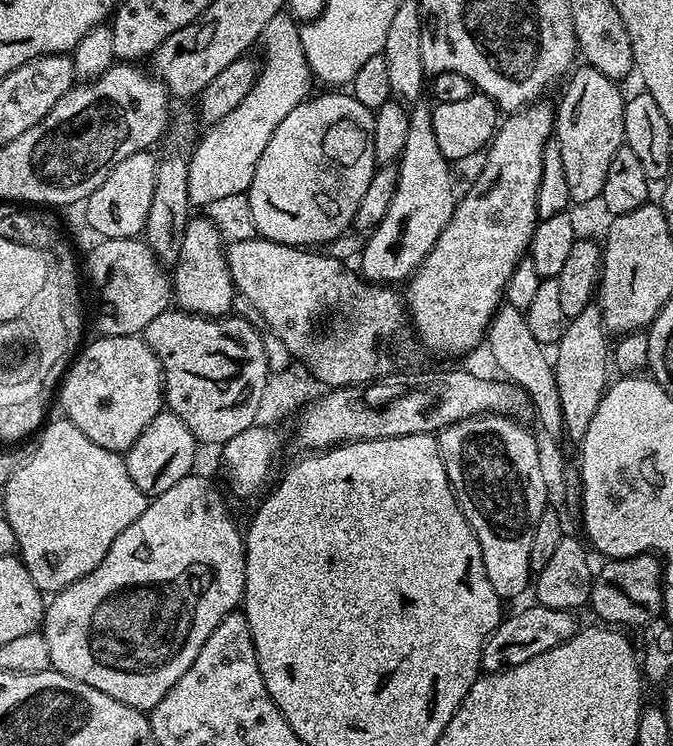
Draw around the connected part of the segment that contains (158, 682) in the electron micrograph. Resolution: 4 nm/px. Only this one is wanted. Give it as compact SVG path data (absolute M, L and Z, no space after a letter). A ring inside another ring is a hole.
M193 474L182 478L182 482L170 486L170 490L151 497L143 514L134 522L130 522L130 526L126 526L126 530L122 530L122 534L118 534L118 538L114 538L114 542L110 546L110 550L106 550L106 556L102 558L102 562L98 562L98 566L94 570L90 570L90 574L86 574L69 588L55 593L47 601L42 631L46 638L46 646L50 646L50 662L55 671L66 674L66 678L74 678L74 682L82 682L102 694L110 694L110 698L148 714L151 713L154 706L158 706L158 702L162 702L162 698L166 698L166 694L172 689L174 682L178 682L178 678L182 678L182 674L186 674L186 670L190 670L190 666L194 662L194 658L198 658L198 650L202 650L206 638L210 638L210 634L214 634L214 630L220 625L222 618L226 618L228 613L235 612L241 607L243 598L244 541L241 529L240 532L236 529L236 524L232 521L227 506L224 505L223 494L206 477Z

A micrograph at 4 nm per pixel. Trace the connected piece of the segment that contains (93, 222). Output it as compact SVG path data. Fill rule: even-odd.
M145 150L130 154L130 158L122 158L110 170L106 182L91 192L83 201L84 216L88 224L97 232L97 237L105 240L121 240L136 238L143 233L146 226L146 214L150 214L150 200L154 198L154 182L156 181L157 157Z

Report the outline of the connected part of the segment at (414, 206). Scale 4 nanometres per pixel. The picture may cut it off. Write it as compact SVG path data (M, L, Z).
M419 100L409 109L406 144L397 167L397 186L393 200L379 225L367 237L368 245L360 256L359 271L372 282L407 281L428 257L434 242L446 230L458 203L452 181L453 165L442 154L434 135L433 107Z

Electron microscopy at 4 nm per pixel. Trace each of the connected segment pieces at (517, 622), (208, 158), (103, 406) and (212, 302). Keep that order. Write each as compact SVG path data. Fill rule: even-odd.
M543 602L533 603L533 608L524 608L513 616L505 615L500 624L486 638L480 655L480 666L485 673L503 672L513 664L521 664L559 644L565 644L578 631L578 623L564 606L549 606Z
M287 11L266 22L263 44L264 64L262 60L250 94L246 94L246 98L242 98L242 102L238 102L238 106L226 114L226 118L211 125L205 136L203 133L195 141L188 163L189 205L205 206L230 194L247 193L254 182L254 166L258 166L258 158L262 158L266 142L270 142L274 130L278 130L278 122L282 122L282 118L286 118L294 106L309 99L313 91L314 77L302 50L300 28Z
M101 335L92 345L85 347L73 359L69 369L64 374L58 389L58 404L64 407L63 415L90 442L102 446L111 452L125 453L130 445L146 430L146 426L153 420L164 404L164 374L160 370L160 363L153 352L148 349L140 336L105 336Z
M193 215L189 219L178 258L174 261L170 279L177 309L197 312L199 316L227 316L234 308L234 287L225 256L226 241L220 236L214 222L206 215Z

